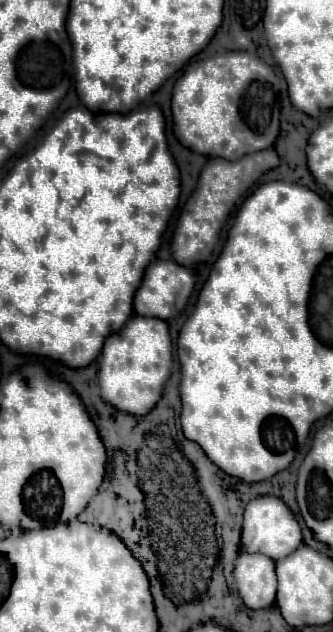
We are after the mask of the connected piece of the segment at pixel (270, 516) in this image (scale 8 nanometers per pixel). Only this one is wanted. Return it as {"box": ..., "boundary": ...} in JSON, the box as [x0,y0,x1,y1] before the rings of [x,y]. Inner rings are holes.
{"box":[241,495,303,559],"boundary":[[[263,495],[247,503],[245,507],[245,521],[243,521],[243,535],[241,535],[243,551],[247,553],[263,553],[271,559],[281,559],[293,553],[303,543],[303,533],[299,521],[295,521],[295,515],[291,509],[275,495]]]}

